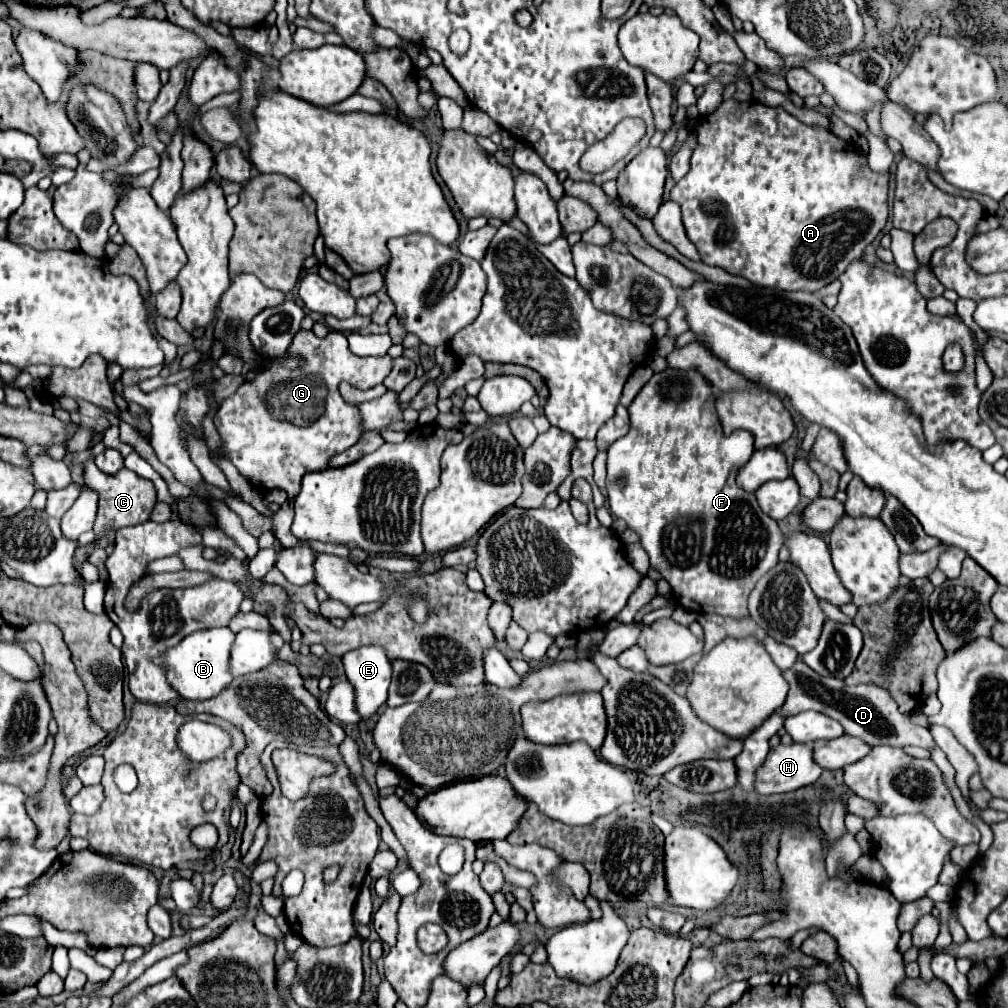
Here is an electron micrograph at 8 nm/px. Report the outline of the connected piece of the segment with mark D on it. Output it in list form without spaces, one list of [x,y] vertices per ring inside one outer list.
[[[800,658],[794,662],[792,668],[784,670],[782,676],[790,686],[786,702],[782,704],[782,708],[778,708],[778,712],[784,714],[784,718],[794,716],[804,710],[816,710],[816,712],[822,712],[822,714],[838,720],[846,734],[860,738],[870,746],[888,744],[888,746],[900,746],[900,748],[904,748],[904,746],[930,748],[934,744],[934,738],[930,736],[930,732],[924,728],[914,728],[910,718],[898,710],[898,706],[894,704],[894,698],[888,694],[888,690],[882,690],[880,686],[874,686],[874,684],[848,686],[848,684],[844,684],[844,680],[832,678],[832,676],[824,678],[824,676],[816,674],[810,666],[806,666]]]

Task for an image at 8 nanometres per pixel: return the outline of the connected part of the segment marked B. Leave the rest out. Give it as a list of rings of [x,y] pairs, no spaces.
[[[210,628],[202,632],[192,632],[180,644],[164,652],[156,658],[156,664],[164,668],[168,684],[180,694],[184,700],[206,700],[216,696],[228,682],[232,682],[232,674],[228,674],[228,654],[234,642],[234,632],[230,628]]]

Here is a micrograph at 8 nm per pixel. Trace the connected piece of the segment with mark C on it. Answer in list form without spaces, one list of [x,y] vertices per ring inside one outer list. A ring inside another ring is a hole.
[[[88,460],[84,464],[84,482],[86,486],[94,488],[100,494],[100,504],[98,504],[98,518],[94,524],[94,534],[96,540],[100,536],[104,536],[108,530],[118,530],[122,524],[142,524],[146,520],[150,520],[150,512],[154,508],[154,504],[158,502],[156,498],[156,488],[150,480],[138,476],[136,472],[122,468],[118,474],[108,476],[104,472],[98,470],[98,466],[94,464],[94,460]]]

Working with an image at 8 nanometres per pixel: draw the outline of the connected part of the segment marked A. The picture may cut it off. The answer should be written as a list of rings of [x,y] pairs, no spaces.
[[[724,100],[712,114],[700,120],[698,124],[698,146],[692,154],[692,166],[690,172],[676,182],[676,186],[670,190],[670,198],[682,206],[682,222],[686,228],[688,238],[694,246],[698,246],[698,254],[704,264],[718,266],[728,270],[730,274],[742,276],[758,286],[770,286],[780,290],[806,290],[816,292],[824,288],[826,284],[834,282],[850,262],[862,258],[866,246],[882,232],[882,228],[888,222],[888,172],[874,172],[870,170],[864,156],[860,156],[858,148],[852,142],[846,142],[838,136],[834,136],[830,130],[820,126],[808,126],[800,122],[796,116],[788,114],[782,108],[764,106],[758,102],[742,104],[738,108],[738,102]]]

